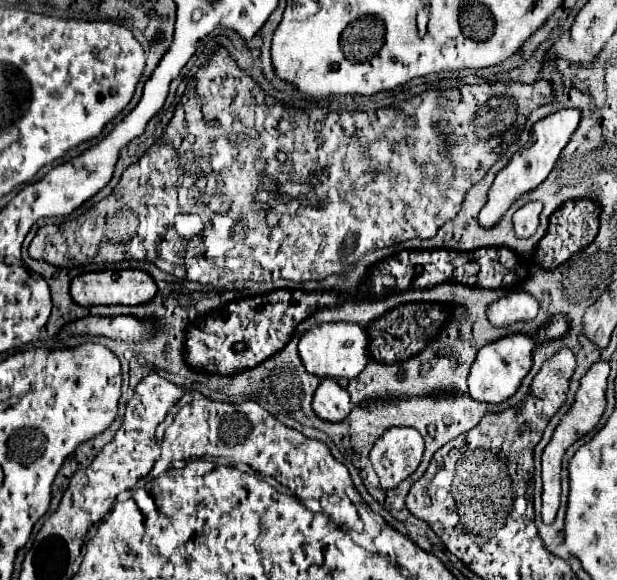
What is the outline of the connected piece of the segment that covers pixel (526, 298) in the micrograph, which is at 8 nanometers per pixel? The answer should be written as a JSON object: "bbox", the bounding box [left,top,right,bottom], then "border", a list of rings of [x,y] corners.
{"bbox":[488,292,538,326],"border":[[[510,292],[488,306],[488,320],[494,326],[510,326],[514,322],[534,320],[538,314],[538,300],[528,292]]]}

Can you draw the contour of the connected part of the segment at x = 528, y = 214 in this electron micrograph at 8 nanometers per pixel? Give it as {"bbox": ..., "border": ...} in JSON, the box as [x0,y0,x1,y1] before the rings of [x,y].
{"bbox":[514,202,542,234],"border":[[[528,202],[514,214],[514,232],[516,234],[534,234],[538,228],[542,204],[540,202]]]}

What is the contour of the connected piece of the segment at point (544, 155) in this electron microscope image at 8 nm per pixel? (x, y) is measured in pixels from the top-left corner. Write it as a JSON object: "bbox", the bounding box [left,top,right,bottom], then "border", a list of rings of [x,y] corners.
{"bbox":[478,108,580,230],"border":[[[568,108],[568,110],[558,110],[556,114],[550,114],[550,116],[546,116],[546,118],[542,118],[540,122],[534,124],[534,128],[532,128],[532,132],[530,132],[530,140],[526,142],[526,146],[520,148],[520,150],[512,156],[512,160],[508,162],[508,166],[502,168],[502,170],[496,174],[496,180],[494,180],[490,192],[488,192],[488,202],[486,202],[486,206],[480,210],[480,216],[478,216],[478,222],[480,222],[480,226],[482,226],[484,230],[494,228],[494,226],[502,220],[502,216],[506,214],[506,210],[508,210],[522,194],[526,194],[526,192],[538,188],[538,186],[548,178],[548,174],[552,172],[552,168],[554,168],[554,164],[556,164],[560,152],[562,152],[564,146],[568,144],[570,134],[578,128],[578,124],[580,124],[580,110],[572,110],[572,108]]]}

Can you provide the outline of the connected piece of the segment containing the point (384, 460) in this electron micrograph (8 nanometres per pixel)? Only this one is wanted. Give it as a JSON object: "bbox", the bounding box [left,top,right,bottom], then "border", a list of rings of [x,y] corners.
{"bbox":[370,428,424,490],"border":[[[414,428],[386,430],[370,452],[372,468],[384,490],[396,488],[416,472],[424,454],[424,440]]]}

